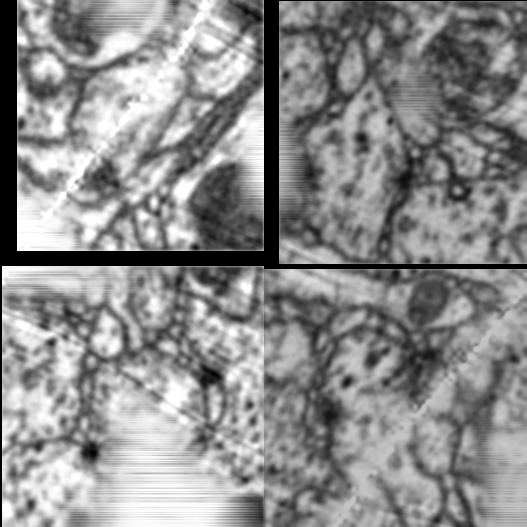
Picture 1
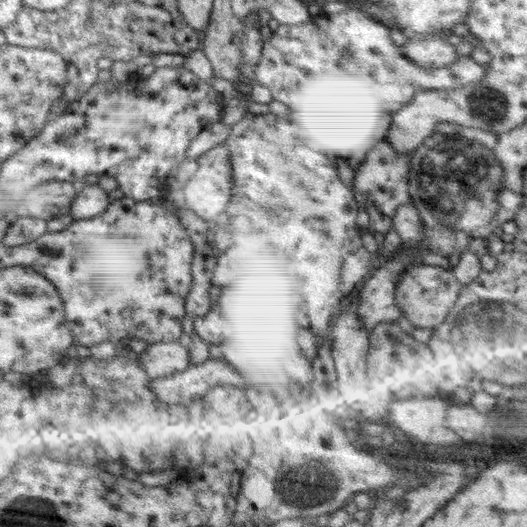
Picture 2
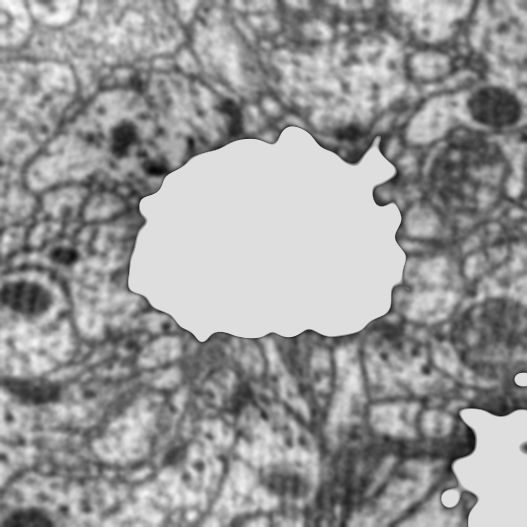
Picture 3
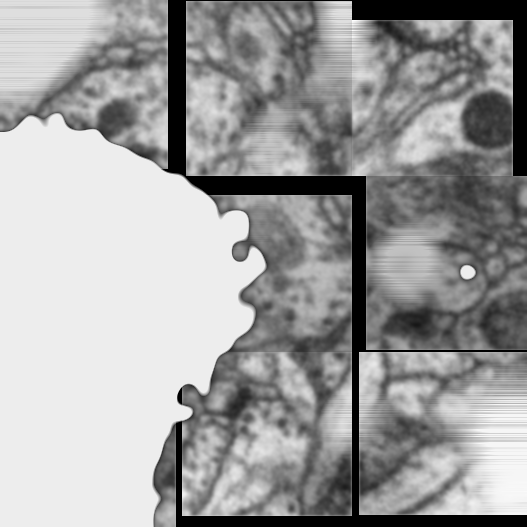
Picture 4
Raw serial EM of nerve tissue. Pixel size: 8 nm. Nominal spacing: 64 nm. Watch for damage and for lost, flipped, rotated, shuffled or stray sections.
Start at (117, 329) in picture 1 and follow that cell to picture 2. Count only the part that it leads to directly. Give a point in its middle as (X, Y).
(163, 360)

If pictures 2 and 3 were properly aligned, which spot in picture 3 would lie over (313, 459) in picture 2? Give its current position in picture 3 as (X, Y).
(292, 456)

